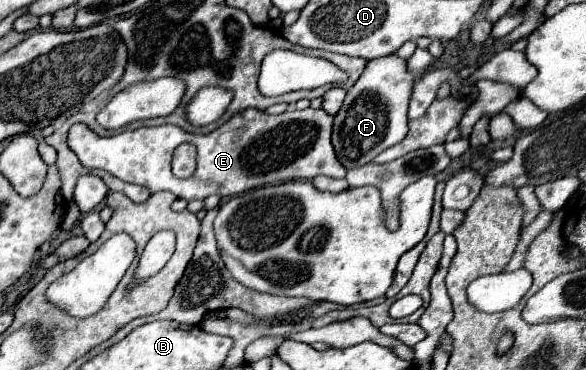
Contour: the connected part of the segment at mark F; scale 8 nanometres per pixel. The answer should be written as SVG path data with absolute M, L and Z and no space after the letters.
M397 54L367 62L363 74L351 86L341 110L333 118L333 148L347 170L371 162L377 154L405 138L407 104L417 78L421 78L421 74L411 74L411 70L407 70L407 60Z

